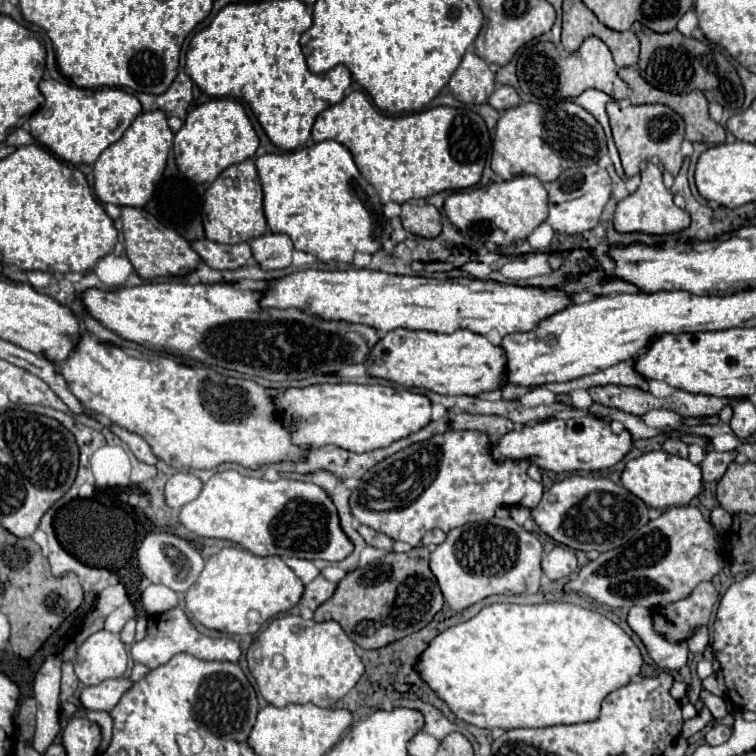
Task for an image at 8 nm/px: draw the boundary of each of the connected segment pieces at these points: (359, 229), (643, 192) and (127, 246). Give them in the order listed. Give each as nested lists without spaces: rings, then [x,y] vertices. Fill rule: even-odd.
[[[326,140],[326,142],[318,142],[310,148],[300,148],[300,150],[294,150],[294,152],[282,152],[282,154],[264,154],[260,158],[256,158],[256,170],[258,170],[258,176],[260,176],[260,184],[262,184],[262,190],[264,190],[264,216],[266,216],[266,222],[270,226],[272,232],[280,232],[280,234],[286,234],[290,236],[292,244],[296,250],[302,250],[302,252],[308,252],[312,256],[316,256],[320,262],[344,262],[344,264],[350,264],[354,254],[356,252],[366,252],[366,254],[374,254],[376,250],[382,248],[382,244],[390,238],[390,222],[386,220],[386,216],[382,214],[382,204],[380,204],[380,198],[378,198],[378,192],[362,178],[362,174],[358,172],[350,152],[340,144],[340,142],[334,142],[334,140]]]
[[[646,164],[642,170],[642,182],[638,190],[620,200],[614,212],[614,228],[618,232],[644,232],[652,236],[662,236],[662,234],[674,234],[690,226],[690,214],[682,208],[678,208],[672,200],[672,192],[664,186],[662,182],[662,172],[656,164]]]
[[[122,208],[122,234],[124,234],[124,252],[132,262],[136,274],[143,280],[151,281],[162,276],[186,276],[196,270],[200,256],[192,250],[192,246],[174,232],[174,228],[152,228],[148,224],[146,212],[142,208]]]

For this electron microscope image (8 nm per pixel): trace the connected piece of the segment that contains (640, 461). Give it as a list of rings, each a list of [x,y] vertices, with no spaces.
[[[660,450],[660,452],[646,452],[646,454],[626,462],[624,472],[620,476],[620,482],[622,482],[622,486],[626,490],[636,494],[640,500],[644,500],[652,508],[684,506],[684,504],[690,504],[690,500],[696,498],[702,492],[700,466],[692,464],[686,458],[668,454],[664,450]]]

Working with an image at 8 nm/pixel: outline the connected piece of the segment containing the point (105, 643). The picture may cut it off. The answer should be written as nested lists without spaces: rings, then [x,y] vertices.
[[[98,630],[78,648],[74,670],[84,686],[100,684],[108,678],[120,678],[126,672],[128,654],[118,634]]]

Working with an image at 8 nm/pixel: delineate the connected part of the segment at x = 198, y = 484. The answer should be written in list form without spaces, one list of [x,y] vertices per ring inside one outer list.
[[[176,472],[164,488],[164,498],[170,508],[182,508],[192,502],[202,490],[202,480],[188,472]]]

